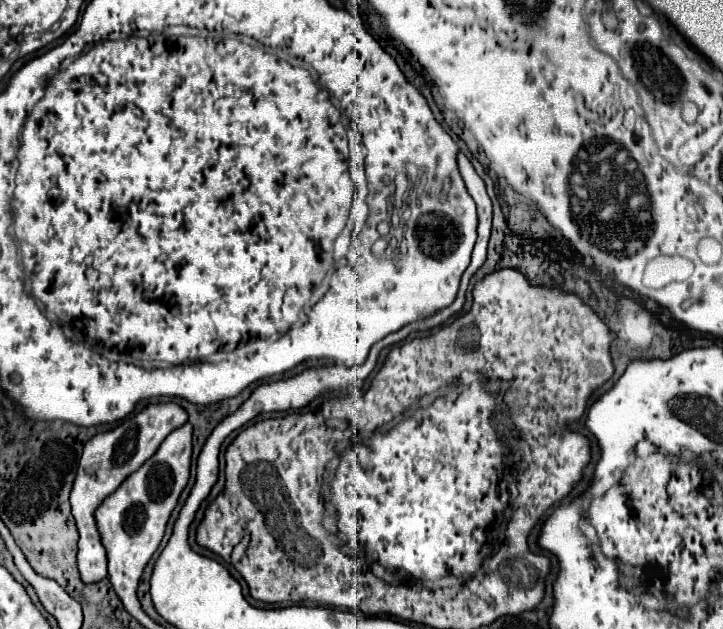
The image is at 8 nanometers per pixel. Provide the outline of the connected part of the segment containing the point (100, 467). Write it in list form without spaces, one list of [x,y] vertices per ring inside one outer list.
[[[174,402],[168,404],[152,404],[144,408],[142,412],[126,418],[122,424],[118,424],[114,430],[108,430],[104,434],[94,436],[86,442],[84,454],[78,462],[78,474],[70,492],[70,504],[72,504],[72,516],[76,520],[80,540],[78,540],[78,570],[80,578],[84,582],[98,582],[106,578],[106,550],[100,540],[100,532],[96,526],[94,510],[112,494],[116,488],[134,474],[150,456],[156,454],[164,438],[174,432],[176,428],[184,426],[188,420],[188,414],[184,408],[180,408]]]

